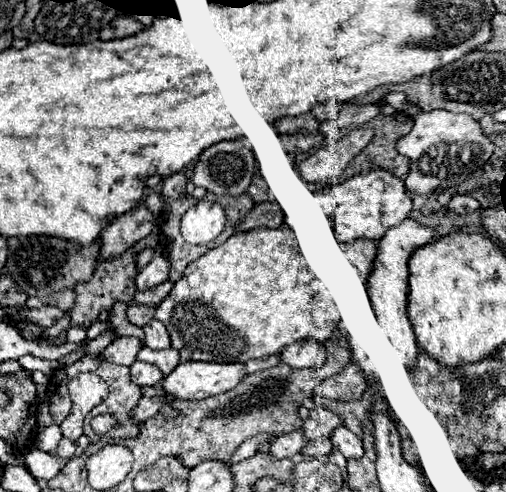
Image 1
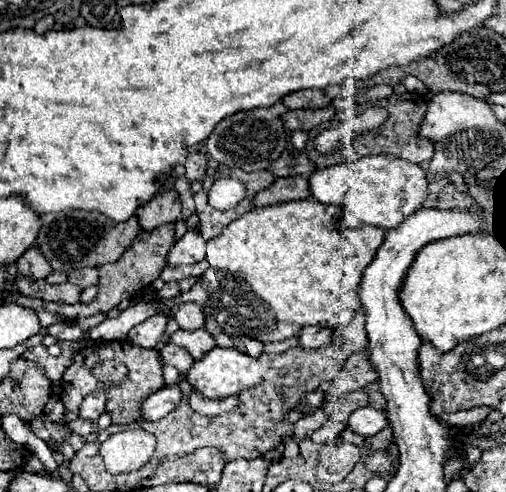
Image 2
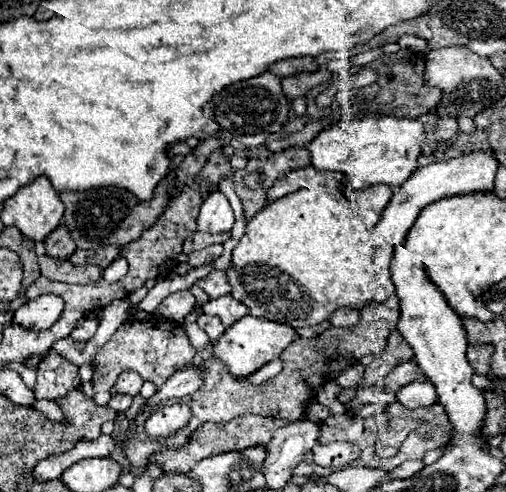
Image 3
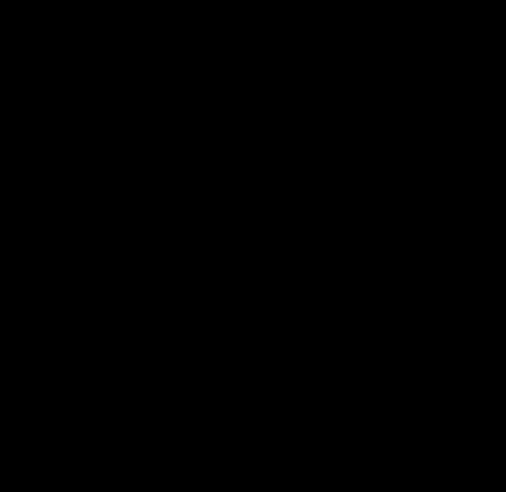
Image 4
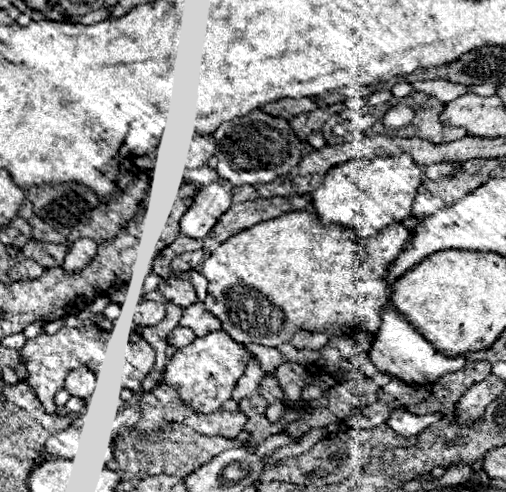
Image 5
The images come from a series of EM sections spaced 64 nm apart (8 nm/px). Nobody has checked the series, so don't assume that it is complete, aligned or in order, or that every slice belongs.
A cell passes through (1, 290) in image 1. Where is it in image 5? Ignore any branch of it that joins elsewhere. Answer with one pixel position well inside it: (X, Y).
(18, 234)

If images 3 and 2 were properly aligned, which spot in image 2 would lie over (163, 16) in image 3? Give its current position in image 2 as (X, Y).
(174, 38)

